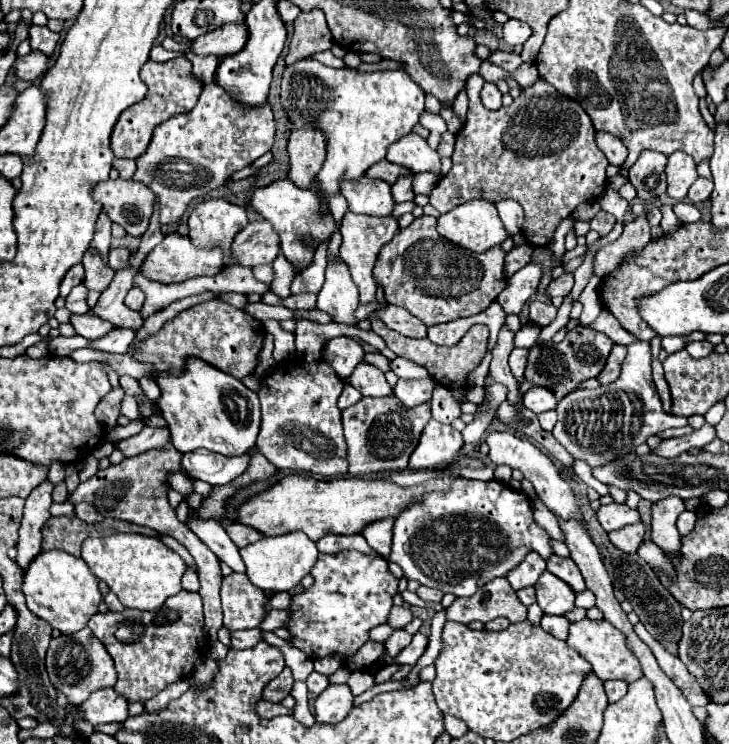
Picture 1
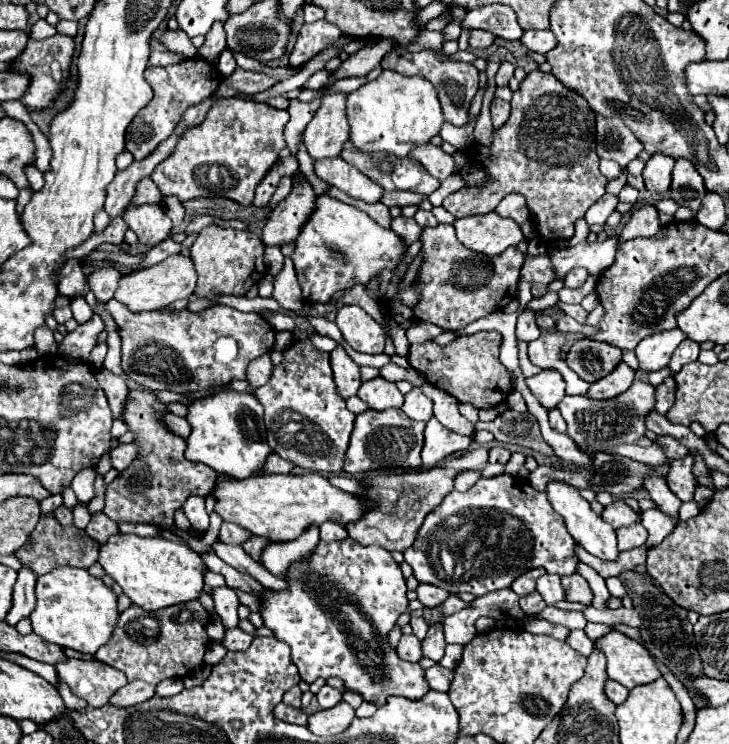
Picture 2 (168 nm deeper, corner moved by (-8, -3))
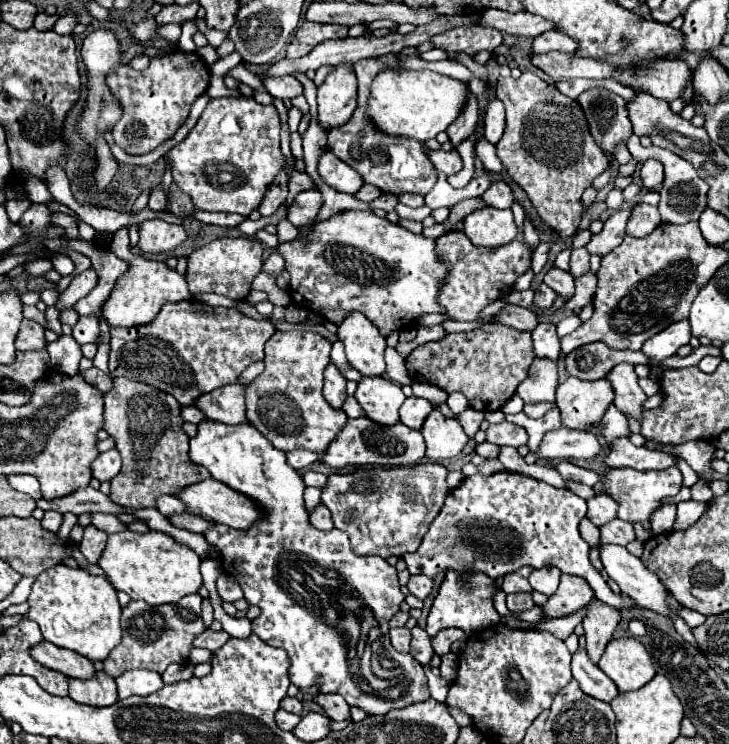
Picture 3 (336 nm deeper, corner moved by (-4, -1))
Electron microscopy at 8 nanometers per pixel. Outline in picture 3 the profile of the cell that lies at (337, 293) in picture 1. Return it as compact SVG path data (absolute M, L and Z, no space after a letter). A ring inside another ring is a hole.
M351 313L351 317L339 325L337 337L345 345L347 361L359 369L363 377L381 377L385 373L385 339L379 337L379 329L375 329L367 317Z

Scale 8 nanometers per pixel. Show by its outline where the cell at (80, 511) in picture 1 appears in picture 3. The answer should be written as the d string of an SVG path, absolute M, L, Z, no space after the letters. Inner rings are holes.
M89 525L89 527L85 527L85 537L83 537L79 549L89 563L97 563L103 549L105 549L105 541L107 541L107 533Z

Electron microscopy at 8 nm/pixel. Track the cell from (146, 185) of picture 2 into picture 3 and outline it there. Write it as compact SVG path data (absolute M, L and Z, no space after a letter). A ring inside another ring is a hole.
M155 187L149 197L149 207L153 211L165 211L167 209L167 193L163 187Z

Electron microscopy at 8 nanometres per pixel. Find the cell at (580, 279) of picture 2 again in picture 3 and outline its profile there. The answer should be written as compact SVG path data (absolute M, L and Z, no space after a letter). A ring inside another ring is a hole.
M585 247L573 249L571 251L571 271L569 273L573 277L581 277L587 271L589 271L589 251Z

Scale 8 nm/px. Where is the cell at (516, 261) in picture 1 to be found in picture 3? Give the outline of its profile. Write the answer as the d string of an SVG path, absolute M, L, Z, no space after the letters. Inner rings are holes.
M553 267L553 269L545 275L545 283L547 283L557 295L561 295L565 301L569 301L569 299L573 297L573 293L575 293L575 283L573 283L571 273L565 273L565 271L557 269L557 267Z

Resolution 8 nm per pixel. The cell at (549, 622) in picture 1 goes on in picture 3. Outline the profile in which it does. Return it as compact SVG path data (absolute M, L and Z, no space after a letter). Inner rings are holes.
M579 649L573 655L573 677L579 681L581 691L593 699L611 703L619 695L615 683L597 665L591 663L585 649Z

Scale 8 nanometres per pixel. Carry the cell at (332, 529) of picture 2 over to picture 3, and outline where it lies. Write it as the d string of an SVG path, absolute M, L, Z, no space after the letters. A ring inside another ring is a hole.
M319 503L319 505L309 513L309 521L311 521L311 525L317 527L317 529L323 529L323 531L333 529L333 525L331 525L331 513L329 513L329 509L327 509L323 503Z

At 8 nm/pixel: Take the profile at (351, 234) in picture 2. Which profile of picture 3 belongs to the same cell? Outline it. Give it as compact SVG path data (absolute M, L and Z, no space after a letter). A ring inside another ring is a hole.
M347 211L321 221L307 235L307 239L281 243L279 253L291 273L289 295L293 303L323 315L335 325L343 323L349 313L359 311L379 329L383 337L387 337L391 331L413 327L421 315L445 311L439 303L439 285L447 277L447 265L439 261L437 239L415 235L401 225L389 223L385 217L373 215L371 211Z

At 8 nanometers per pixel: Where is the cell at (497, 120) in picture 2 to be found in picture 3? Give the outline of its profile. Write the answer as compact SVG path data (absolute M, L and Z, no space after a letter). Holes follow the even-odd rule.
M493 99L489 103L487 115L485 115L485 139L489 143L497 145L503 135L503 129L505 129L505 109L499 99Z

